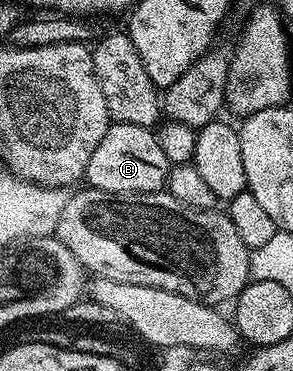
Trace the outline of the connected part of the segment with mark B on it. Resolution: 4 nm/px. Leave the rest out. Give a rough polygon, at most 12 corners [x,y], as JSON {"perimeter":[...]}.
{"perimeter":[[112,121],[88,187],[158,194],[168,169],[152,127]]}

